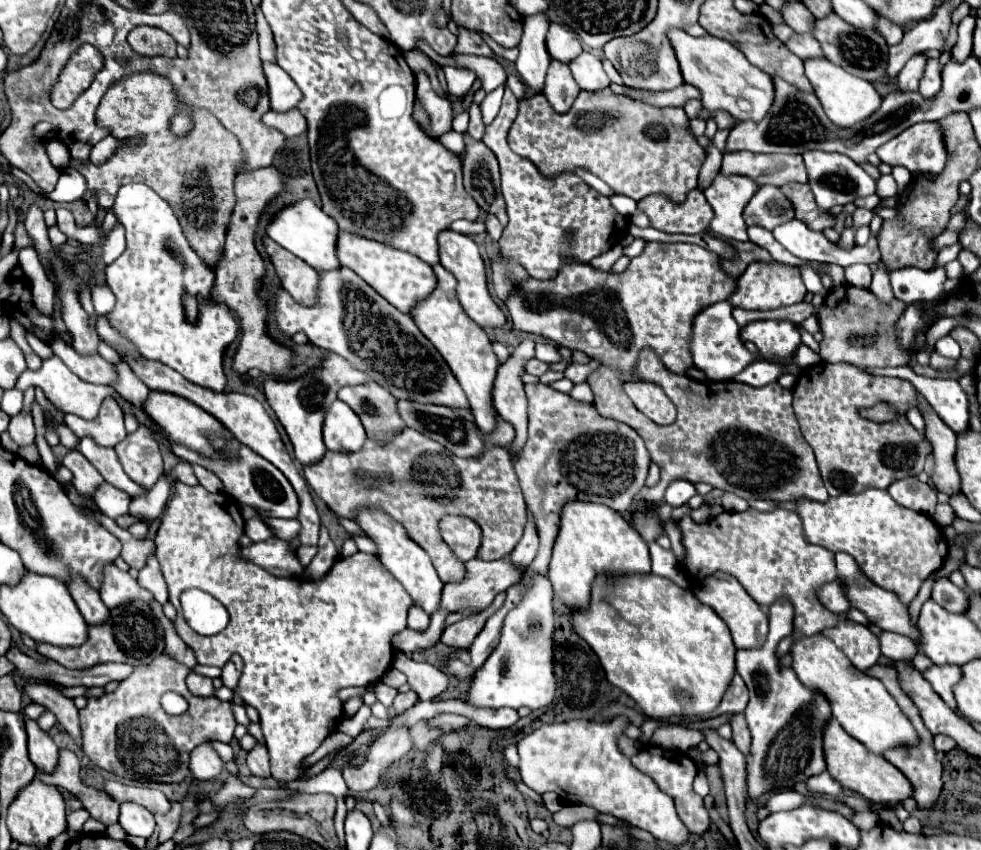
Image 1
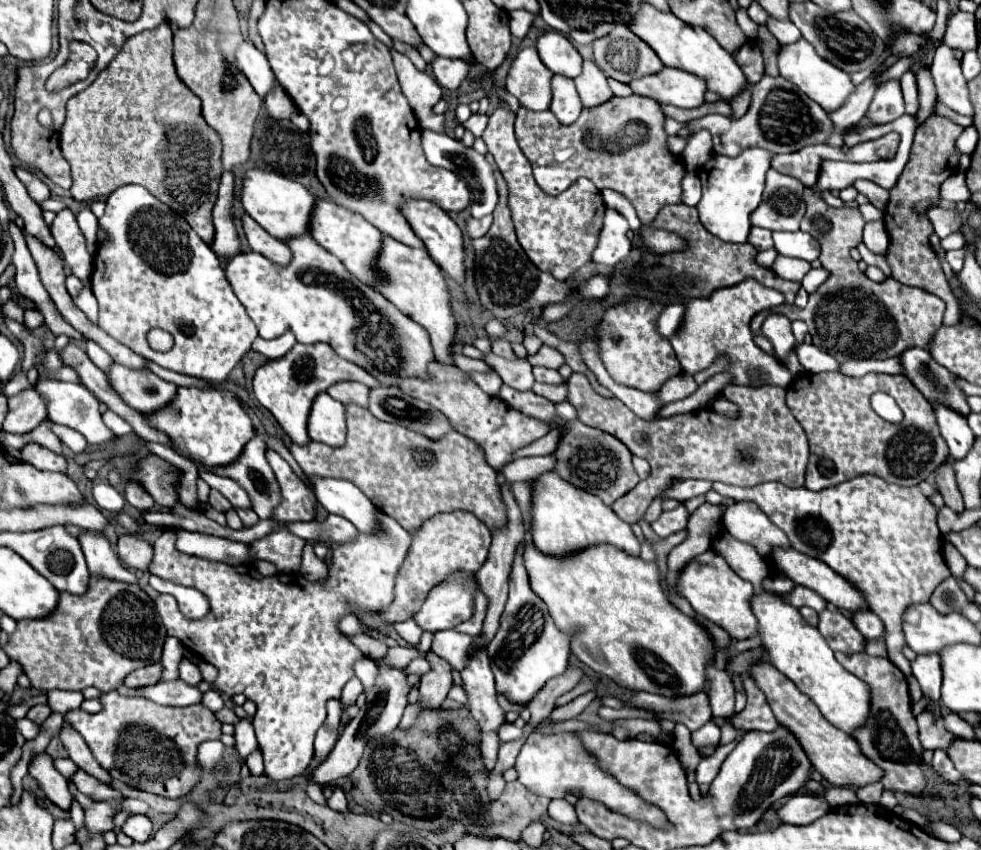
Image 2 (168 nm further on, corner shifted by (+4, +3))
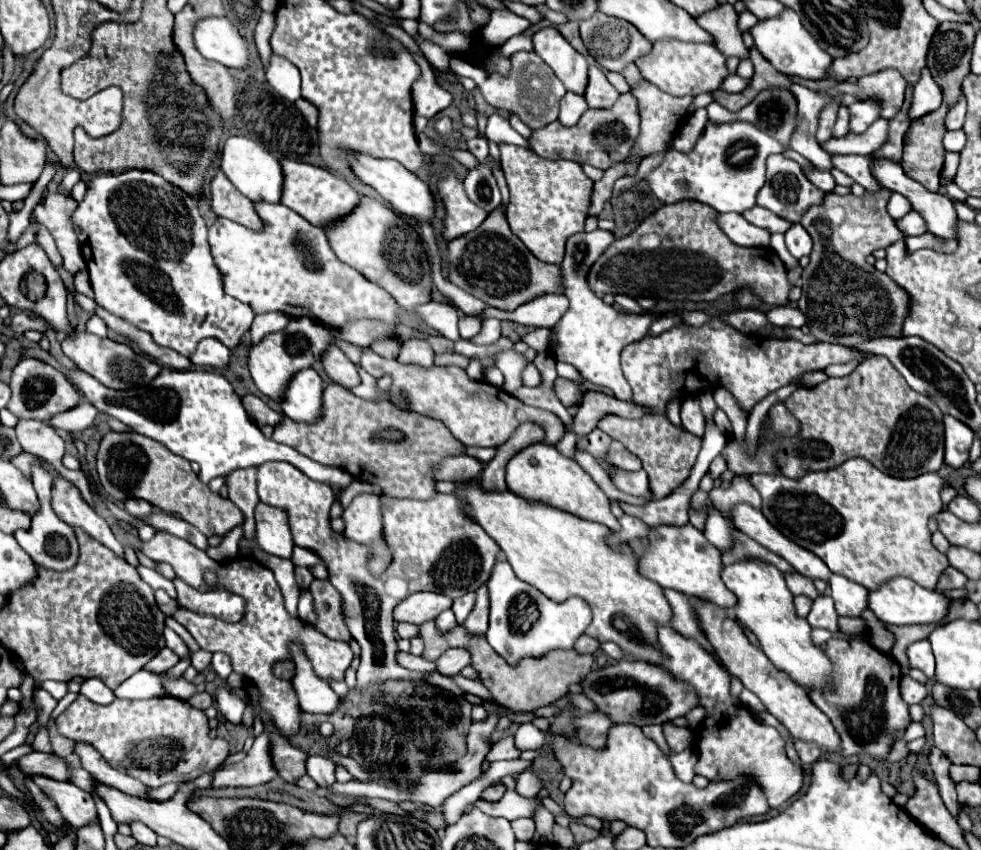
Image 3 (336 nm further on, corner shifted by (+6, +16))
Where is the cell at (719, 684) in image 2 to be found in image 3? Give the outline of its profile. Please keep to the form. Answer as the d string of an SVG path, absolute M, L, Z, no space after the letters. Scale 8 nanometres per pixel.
M663 590L671 610L673 610L673 616L671 616L671 628L675 628L679 634L687 636L687 638L695 638L699 644L703 644L709 652L713 652L711 644L707 642L705 634L701 632L701 626L697 624L697 616L693 614L693 608L691 608L691 602L685 594L677 592L677 590Z

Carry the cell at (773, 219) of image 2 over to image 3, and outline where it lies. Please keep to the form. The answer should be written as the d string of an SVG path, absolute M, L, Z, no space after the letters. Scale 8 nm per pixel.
M773 154L767 158L767 180L765 180L763 188L757 192L757 206L763 206L763 208L775 212L777 216L781 216L789 222L799 222L801 214L805 214L805 210L809 210L813 204L821 204L823 196L825 196L825 192L807 180L807 176L803 174L801 166L795 160L783 156L783 154Z

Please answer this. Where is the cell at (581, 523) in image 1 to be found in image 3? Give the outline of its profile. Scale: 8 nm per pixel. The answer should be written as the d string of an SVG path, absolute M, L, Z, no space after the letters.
M547 442L529 444L527 448L511 456L505 468L505 480L507 480L507 488L523 496L525 500L545 502L559 510L571 512L579 518L599 522L611 530L619 530L619 522L611 514L609 498L603 494L603 490L591 480L591 476L573 458L565 458L563 454L557 452L555 446Z

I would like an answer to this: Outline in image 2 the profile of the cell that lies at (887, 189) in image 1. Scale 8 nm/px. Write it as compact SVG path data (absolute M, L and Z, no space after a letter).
M855 181L853 187L855 187L859 193L867 195L867 197L871 199L871 203L873 203L877 209L881 209L881 211L885 209L889 202L890 193L881 187L881 185L875 185L875 183L871 183L871 181Z

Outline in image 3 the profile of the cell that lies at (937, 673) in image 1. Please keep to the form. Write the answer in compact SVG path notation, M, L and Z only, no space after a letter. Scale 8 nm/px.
M919 640L919 642L909 644L907 646L907 658L909 658L911 668L923 670L925 676L929 680L933 680L933 674L935 674L935 658L933 658L929 640Z

